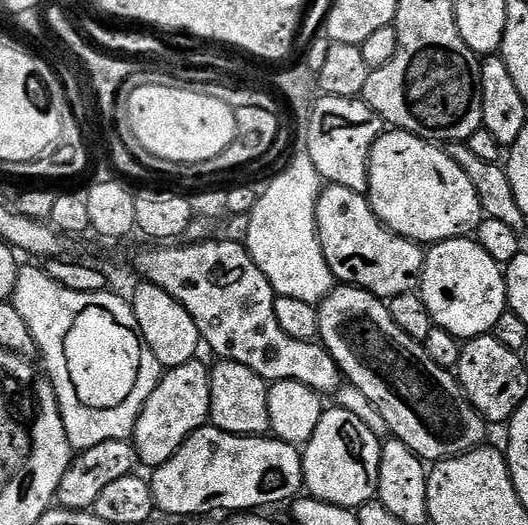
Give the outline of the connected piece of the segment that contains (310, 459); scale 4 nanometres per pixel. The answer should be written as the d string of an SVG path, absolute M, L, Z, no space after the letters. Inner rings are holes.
M340 406L327 408L302 451L305 490L313 498L337 507L357 509L371 502L378 492L381 444L357 415Z

